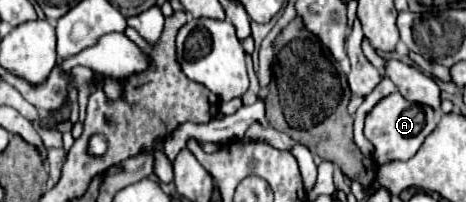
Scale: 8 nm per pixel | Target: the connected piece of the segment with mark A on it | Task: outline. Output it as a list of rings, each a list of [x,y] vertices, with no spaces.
[[[392,92],[384,100],[380,100],[364,120],[364,136],[374,144],[374,160],[378,164],[386,164],[392,160],[410,160],[434,128],[436,120],[432,118],[432,110],[408,104],[408,100],[400,96],[400,92]]]

